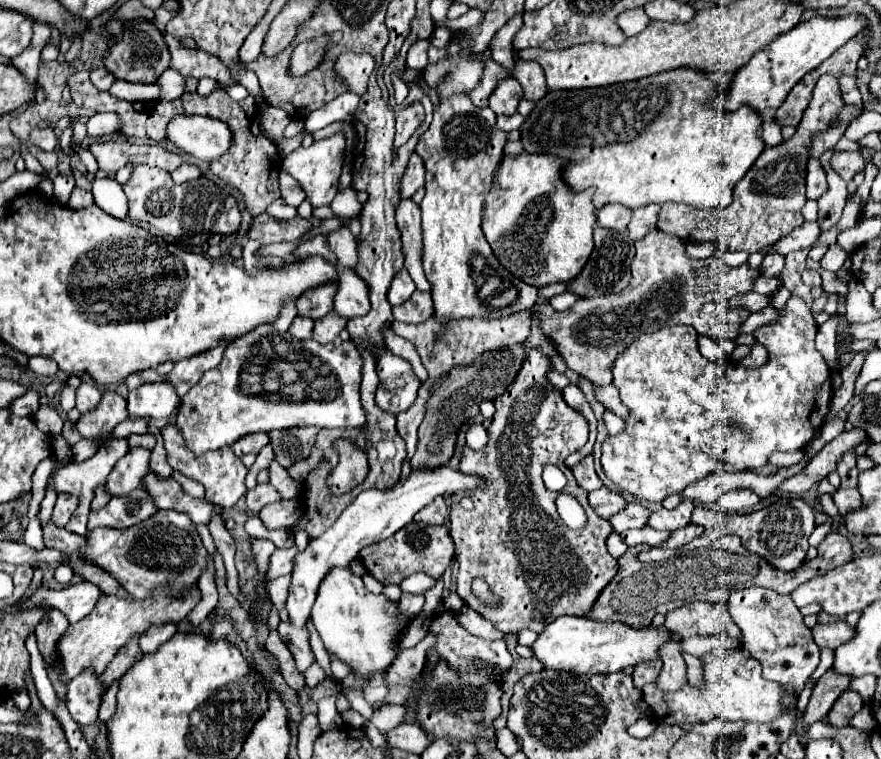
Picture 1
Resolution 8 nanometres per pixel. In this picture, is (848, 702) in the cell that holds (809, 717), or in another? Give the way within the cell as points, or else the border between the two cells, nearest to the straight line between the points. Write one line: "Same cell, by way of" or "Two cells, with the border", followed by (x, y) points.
Two cells, with the border (826, 720), (826, 716), (829, 714), (831, 707), (833, 707), (834, 705), (834, 702), (846, 690), (848, 690)

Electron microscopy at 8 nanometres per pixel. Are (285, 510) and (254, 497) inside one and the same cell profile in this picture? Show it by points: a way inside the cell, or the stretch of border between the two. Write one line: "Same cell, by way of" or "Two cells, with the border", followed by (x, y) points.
Two cells, with the border (257, 515), (258, 512), (261, 509), (263, 509), (263, 507), (266, 507), (271, 503), (276, 503), (277, 501), (280, 501), (282, 498)

